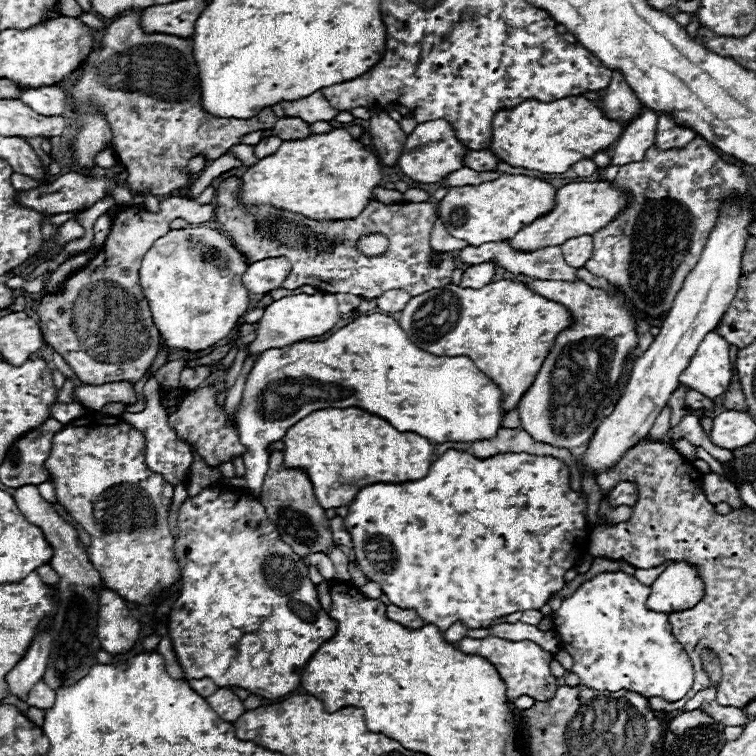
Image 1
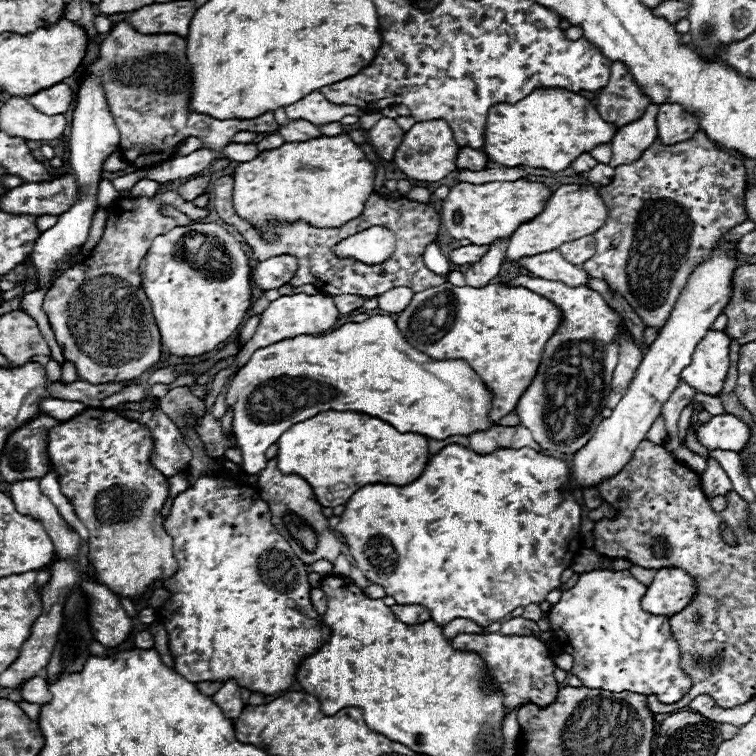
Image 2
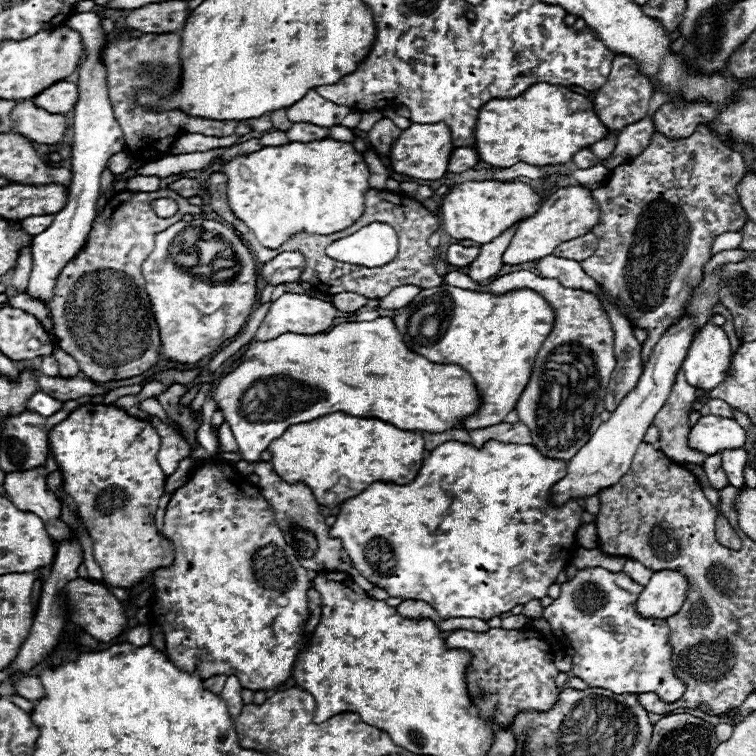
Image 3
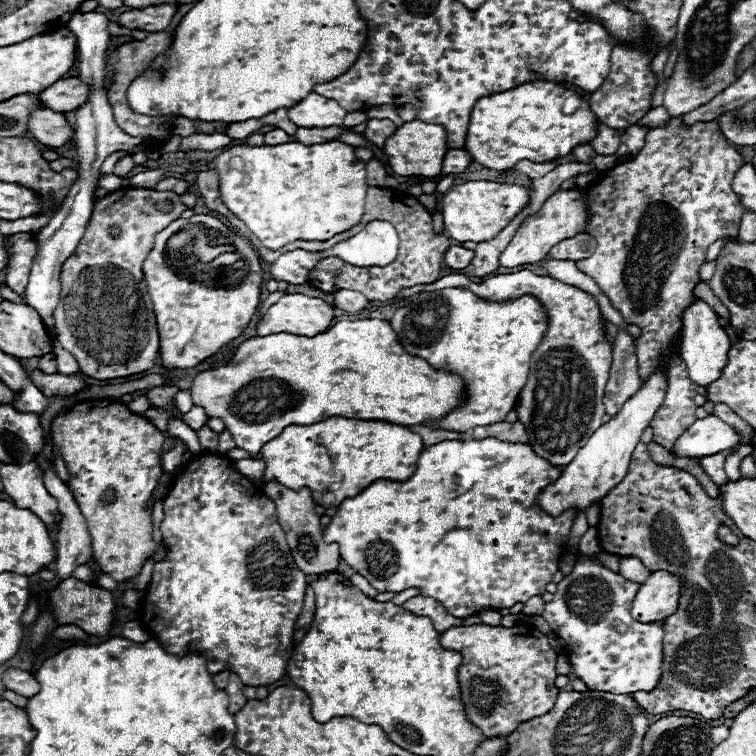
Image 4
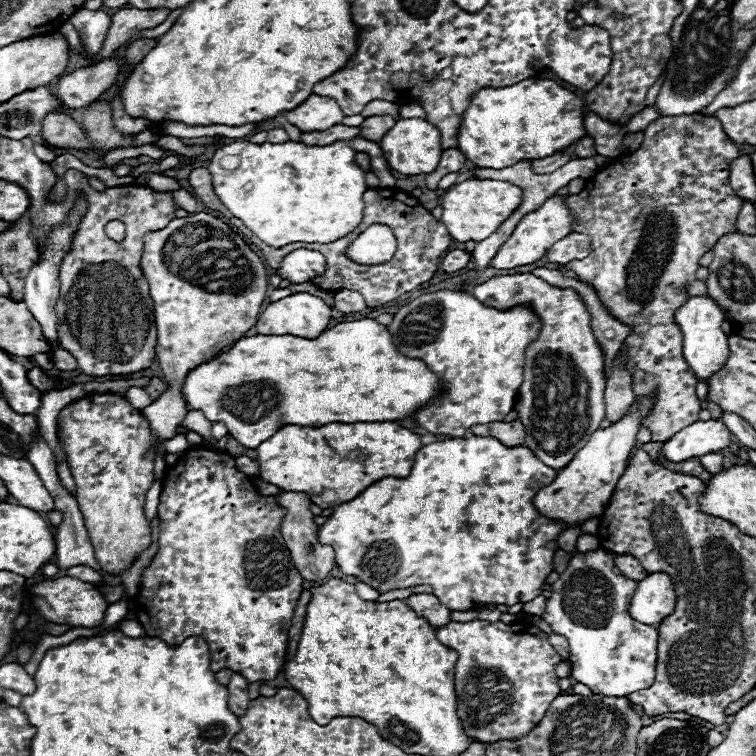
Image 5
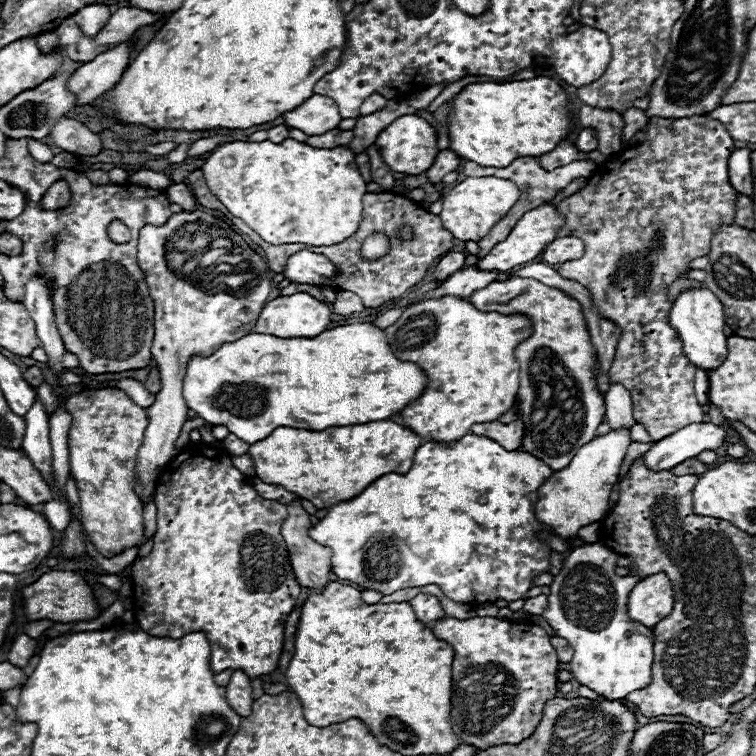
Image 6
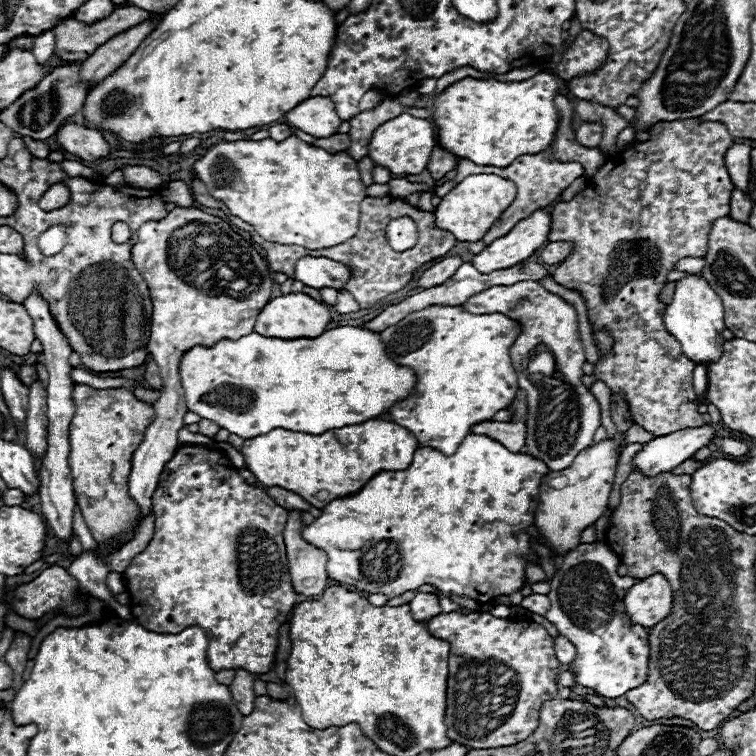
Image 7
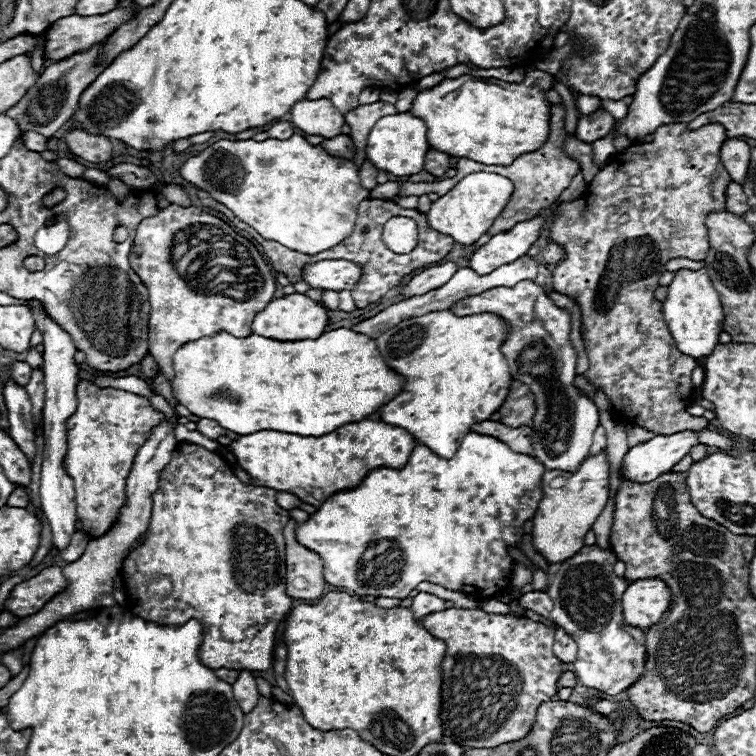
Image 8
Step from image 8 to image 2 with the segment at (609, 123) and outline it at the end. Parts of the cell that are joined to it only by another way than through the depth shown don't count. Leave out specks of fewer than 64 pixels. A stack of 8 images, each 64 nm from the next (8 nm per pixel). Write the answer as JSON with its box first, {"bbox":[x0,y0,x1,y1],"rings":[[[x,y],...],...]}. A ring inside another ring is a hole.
{"bbox":[572,152,598,172],"rings":[[[586,152],[586,154],[580,154],[574,162],[572,162],[572,168],[576,170],[576,172],[586,172],[586,170],[590,170],[590,168],[594,168],[598,162],[590,156],[590,152]]]}

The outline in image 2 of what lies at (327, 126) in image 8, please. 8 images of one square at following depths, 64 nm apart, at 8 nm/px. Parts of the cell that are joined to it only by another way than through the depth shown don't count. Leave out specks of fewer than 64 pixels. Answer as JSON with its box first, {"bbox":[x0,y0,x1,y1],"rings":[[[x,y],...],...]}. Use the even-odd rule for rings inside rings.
{"bbox":[284,92,364,126],"rings":[[[310,92],[310,94],[306,94],[306,98],[286,106],[284,110],[286,110],[288,118],[302,118],[302,120],[314,122],[316,126],[340,122],[348,114],[354,114],[358,118],[364,114],[364,110],[358,106],[336,106],[336,104],[328,102],[320,92]]]}

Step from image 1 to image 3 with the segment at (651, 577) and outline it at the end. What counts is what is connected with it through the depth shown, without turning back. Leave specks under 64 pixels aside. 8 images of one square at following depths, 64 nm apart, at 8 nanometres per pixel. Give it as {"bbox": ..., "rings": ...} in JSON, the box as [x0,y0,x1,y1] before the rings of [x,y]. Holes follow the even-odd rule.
{"bbox":[622,560,652,586],"rings":[[[626,560],[622,572],[628,574],[634,582],[638,582],[638,584],[642,584],[642,586],[648,584],[648,580],[650,580],[650,576],[652,576],[652,570],[650,570],[650,568],[646,568],[646,566],[642,566],[640,562],[634,562],[634,560]]]}

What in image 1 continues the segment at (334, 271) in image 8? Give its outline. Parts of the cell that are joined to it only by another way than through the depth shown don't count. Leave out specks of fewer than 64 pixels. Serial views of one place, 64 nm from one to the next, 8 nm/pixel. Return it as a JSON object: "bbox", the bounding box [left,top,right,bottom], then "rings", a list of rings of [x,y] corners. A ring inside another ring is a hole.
{"bbox":[244,258,290,294],"rings":[[[266,258],[260,262],[254,262],[248,266],[244,274],[244,284],[248,292],[266,294],[270,290],[280,288],[280,284],[286,280],[286,274],[290,274],[290,262],[286,258]]]}

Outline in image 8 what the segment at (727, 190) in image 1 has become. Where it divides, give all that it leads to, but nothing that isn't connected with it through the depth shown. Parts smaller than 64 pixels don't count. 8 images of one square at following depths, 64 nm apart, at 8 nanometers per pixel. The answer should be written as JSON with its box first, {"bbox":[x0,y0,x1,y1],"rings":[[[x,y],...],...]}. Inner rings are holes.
{"bbox":[550,124,730,434],"rings":[[[662,124],[656,132],[654,132],[654,142],[650,144],[634,144],[626,150],[622,150],[620,154],[614,156],[614,160],[602,168],[594,182],[588,184],[588,190],[576,198],[574,202],[564,202],[560,204],[560,216],[552,222],[550,226],[550,238],[558,244],[562,244],[564,248],[564,258],[556,264],[556,268],[552,270],[554,274],[554,282],[552,282],[552,288],[558,292],[558,294],[564,294],[568,298],[572,298],[574,302],[578,302],[580,306],[580,312],[582,312],[582,340],[584,340],[584,346],[586,346],[586,354],[588,354],[588,360],[590,360],[590,368],[582,374],[590,384],[592,388],[600,388],[612,410],[618,414],[614,416],[614,420],[620,422],[620,418],[628,420],[630,424],[636,424],[636,426],[642,426],[650,432],[656,432],[656,434],[676,434],[676,432],[682,432],[682,430],[702,430],[708,426],[708,420],[706,418],[694,418],[686,412],[686,406],[690,406],[690,394],[692,394],[692,380],[690,380],[690,374],[692,370],[698,366],[698,362],[694,358],[690,358],[688,354],[682,354],[680,350],[676,350],[676,342],[664,322],[664,314],[662,314],[662,302],[654,300],[654,290],[658,288],[658,278],[660,274],[664,272],[664,266],[670,258],[690,258],[690,260],[704,260],[706,258],[706,252],[710,248],[710,238],[708,238],[708,230],[704,226],[706,222],[706,216],[712,212],[712,210],[724,210],[726,208],[726,186],[730,182],[730,176],[726,172],[726,168],[722,166],[722,160],[720,160],[720,146],[724,144],[726,140],[726,132],[720,124],[706,124],[698,130],[688,130],[686,124]]]}

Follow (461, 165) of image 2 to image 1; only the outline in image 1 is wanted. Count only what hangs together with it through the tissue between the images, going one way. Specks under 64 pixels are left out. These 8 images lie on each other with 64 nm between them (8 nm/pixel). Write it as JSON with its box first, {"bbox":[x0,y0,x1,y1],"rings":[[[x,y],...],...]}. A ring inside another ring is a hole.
{"bbox":[464,150,500,172],"rings":[[[466,150],[464,166],[484,172],[484,170],[496,170],[496,164],[500,160],[490,152],[490,150]]]}

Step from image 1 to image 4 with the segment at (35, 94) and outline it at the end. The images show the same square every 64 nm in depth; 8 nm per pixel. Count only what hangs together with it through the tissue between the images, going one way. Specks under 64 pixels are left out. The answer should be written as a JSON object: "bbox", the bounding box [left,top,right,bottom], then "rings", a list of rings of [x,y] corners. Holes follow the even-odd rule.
{"bbox":[40,76,90,112],"rings":[[[80,76],[60,78],[52,86],[48,86],[40,98],[44,100],[46,108],[54,112],[70,112],[82,106],[90,96],[90,86],[82,82]]]}

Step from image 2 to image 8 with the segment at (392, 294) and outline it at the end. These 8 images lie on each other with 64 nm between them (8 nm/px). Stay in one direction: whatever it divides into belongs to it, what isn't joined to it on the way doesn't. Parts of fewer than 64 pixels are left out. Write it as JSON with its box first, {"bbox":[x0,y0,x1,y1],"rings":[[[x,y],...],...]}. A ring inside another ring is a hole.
{"bbox":[450,280,598,470],"rings":[[[522,280],[512,288],[498,286],[486,292],[466,296],[450,306],[450,312],[457,316],[490,313],[498,314],[508,322],[510,332],[504,344],[500,346],[504,358],[508,360],[510,374],[528,384],[536,398],[532,446],[536,458],[548,470],[578,470],[582,458],[590,452],[592,434],[598,422],[598,408],[586,396],[580,396],[578,388],[572,386],[576,378],[576,352],[570,344],[570,316],[566,310],[554,306],[546,292],[532,280]],[[534,366],[548,366],[546,372],[532,374]]]}

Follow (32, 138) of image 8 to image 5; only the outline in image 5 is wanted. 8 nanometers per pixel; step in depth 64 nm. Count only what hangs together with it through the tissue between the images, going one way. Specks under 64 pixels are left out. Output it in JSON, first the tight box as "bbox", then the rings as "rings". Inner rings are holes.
{"bbox":[34,142,56,162],"rings":[[[34,142],[34,154],[42,160],[42,162],[52,162],[54,158],[56,158],[56,154],[52,152],[52,148],[50,146],[44,146],[44,144],[40,144],[40,142]]]}

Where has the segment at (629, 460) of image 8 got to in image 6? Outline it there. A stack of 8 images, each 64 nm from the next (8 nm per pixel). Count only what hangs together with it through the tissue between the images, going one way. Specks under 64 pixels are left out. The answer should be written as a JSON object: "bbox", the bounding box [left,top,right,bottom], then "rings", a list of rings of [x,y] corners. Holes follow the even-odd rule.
{"bbox":[642,422,726,472],"rings":[[[712,422],[690,424],[654,442],[652,448],[642,454],[642,462],[648,470],[654,470],[654,472],[670,470],[676,464],[698,456],[702,450],[714,450],[722,446],[724,436],[726,432]]]}

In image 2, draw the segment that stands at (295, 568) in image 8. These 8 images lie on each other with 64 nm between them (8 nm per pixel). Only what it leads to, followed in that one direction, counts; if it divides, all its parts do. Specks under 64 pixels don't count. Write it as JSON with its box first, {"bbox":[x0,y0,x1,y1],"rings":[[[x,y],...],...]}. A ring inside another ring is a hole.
{"bbox":[256,458,342,564],"rings":[[[272,458],[272,460],[268,460],[266,470],[260,472],[256,486],[258,486],[262,500],[268,502],[268,506],[270,506],[274,526],[284,536],[284,540],[292,546],[296,556],[304,564],[314,564],[320,558],[326,558],[328,562],[334,564],[334,560],[342,552],[342,542],[330,530],[328,520],[322,514],[322,506],[316,502],[316,496],[314,496],[310,484],[300,476],[282,474],[276,466],[276,458]]]}

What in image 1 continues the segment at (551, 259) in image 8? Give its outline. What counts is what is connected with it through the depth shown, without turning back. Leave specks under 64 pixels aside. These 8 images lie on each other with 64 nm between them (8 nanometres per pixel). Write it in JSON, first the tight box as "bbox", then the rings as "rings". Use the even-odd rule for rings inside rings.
{"bbox":[560,234,594,268],"rings":[[[584,234],[582,238],[570,238],[570,242],[564,242],[560,248],[562,248],[562,254],[570,266],[582,268],[592,256],[594,240],[592,240],[592,236]]]}

